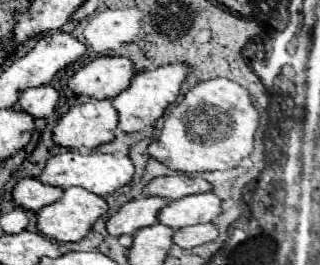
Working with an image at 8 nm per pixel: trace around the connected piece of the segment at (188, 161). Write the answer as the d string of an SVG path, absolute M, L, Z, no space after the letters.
M226 78L202 80L188 90L182 102L170 108L162 134L148 146L148 154L166 168L186 174L230 170L250 156L258 120L258 110L240 84Z

